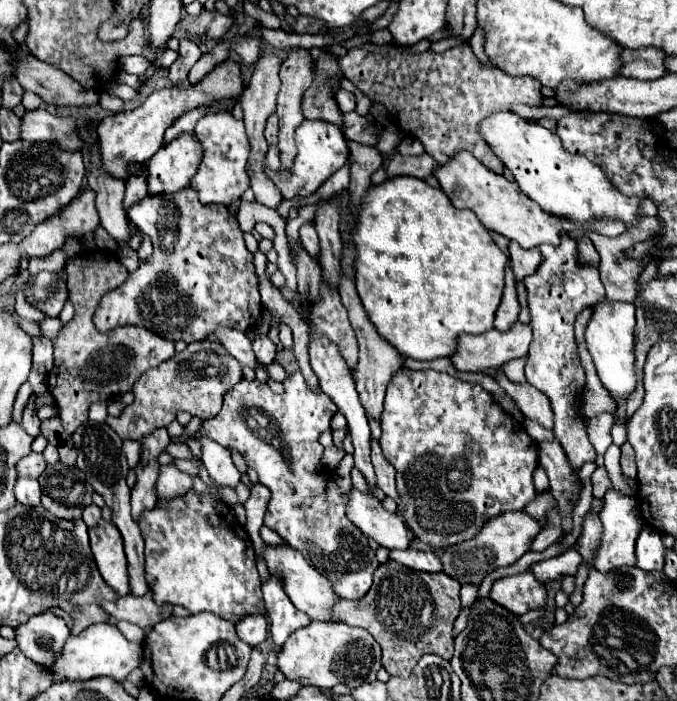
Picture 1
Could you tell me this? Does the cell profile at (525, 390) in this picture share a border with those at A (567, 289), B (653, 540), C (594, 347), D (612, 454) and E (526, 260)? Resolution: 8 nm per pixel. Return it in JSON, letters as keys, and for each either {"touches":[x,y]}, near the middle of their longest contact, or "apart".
{"A":{"touches":[547,399]},"B":"apart","C":"apart","D":"apart","E":"apart"}

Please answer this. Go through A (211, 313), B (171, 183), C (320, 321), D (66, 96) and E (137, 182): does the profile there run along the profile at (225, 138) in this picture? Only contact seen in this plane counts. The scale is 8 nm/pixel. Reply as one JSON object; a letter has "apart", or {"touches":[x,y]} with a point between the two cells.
{"A":{"touches":[204,203]},"B":{"touches":[199,160]},"C":"apart","D":"apart","E":"apart"}

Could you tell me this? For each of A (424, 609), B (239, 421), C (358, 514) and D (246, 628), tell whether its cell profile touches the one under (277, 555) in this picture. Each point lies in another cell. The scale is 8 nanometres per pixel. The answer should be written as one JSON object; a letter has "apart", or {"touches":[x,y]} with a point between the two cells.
{"A":{"touches":[332,611]},"B":{"touches":[315,568]},"C":"apart","D":"apart"}

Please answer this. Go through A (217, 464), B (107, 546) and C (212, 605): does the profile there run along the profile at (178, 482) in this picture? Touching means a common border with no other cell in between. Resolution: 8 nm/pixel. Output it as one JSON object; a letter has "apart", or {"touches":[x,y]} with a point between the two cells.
{"A":"apart","B":"apart","C":{"touches":[175,497]}}

